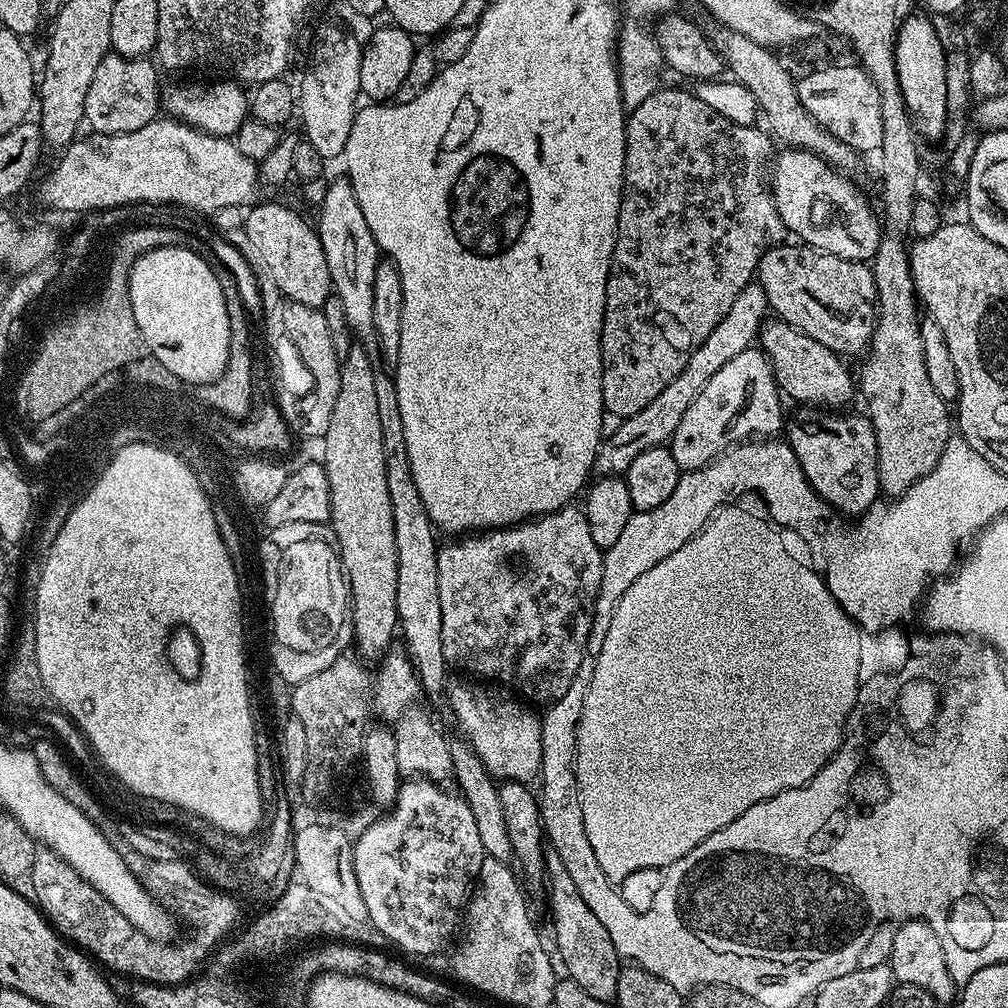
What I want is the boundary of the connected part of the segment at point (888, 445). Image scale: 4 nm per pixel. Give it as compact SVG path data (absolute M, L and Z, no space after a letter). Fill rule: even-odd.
M914 376L916 382L912 388L904 388L904 400L898 398L898 404L866 404L866 415L876 431L876 469L880 479L880 490L885 497L897 498L924 475L930 474L939 465L947 442L954 435L954 420L948 416L949 405L938 396L933 386L926 386L924 376Z

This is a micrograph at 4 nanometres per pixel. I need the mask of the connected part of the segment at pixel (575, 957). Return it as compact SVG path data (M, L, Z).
M549 851L545 855L544 866L548 896L552 899L552 928L556 931L556 950L554 949L554 952L556 956L557 954L560 955L566 976L576 982L591 997L615 1001L622 958L616 953L614 942L610 942L610 934L606 930L606 926L602 926L602 922L598 922L598 917L594 915L594 910L590 910L590 906L586 906L586 902L580 893L581 888L576 884L573 869L564 863L564 858L559 852Z

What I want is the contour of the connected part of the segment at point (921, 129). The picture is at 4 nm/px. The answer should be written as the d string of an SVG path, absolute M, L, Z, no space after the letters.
M927 15L908 16L899 21L896 30L894 62L902 98L906 98L908 113L921 137L936 140L949 127L946 110L946 54L938 38L938 30Z

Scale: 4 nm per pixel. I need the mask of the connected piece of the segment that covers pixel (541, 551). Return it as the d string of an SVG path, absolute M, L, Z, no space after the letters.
M565 506L559 508L557 512L548 512L545 516L525 520L507 528L480 530L475 534L464 534L459 538L449 540L452 541L445 548L443 545L436 554L438 558L438 602L442 602L442 654L444 659L453 669L461 668L464 672L473 672L476 675L473 677L484 682L495 682L519 694L525 701L533 700L533 702L528 701L533 705L552 704L555 700L562 699L571 690L572 683L575 682L576 675L579 674L580 667L584 664L584 651L587 650L588 639L592 636L592 615L596 612L596 600L601 599L604 552L590 535L590 526L586 522L583 511L576 506Z

